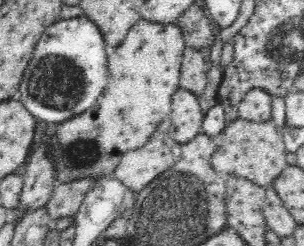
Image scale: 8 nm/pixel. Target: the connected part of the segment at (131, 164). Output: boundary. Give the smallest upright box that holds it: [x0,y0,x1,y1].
[112,119,177,193]

